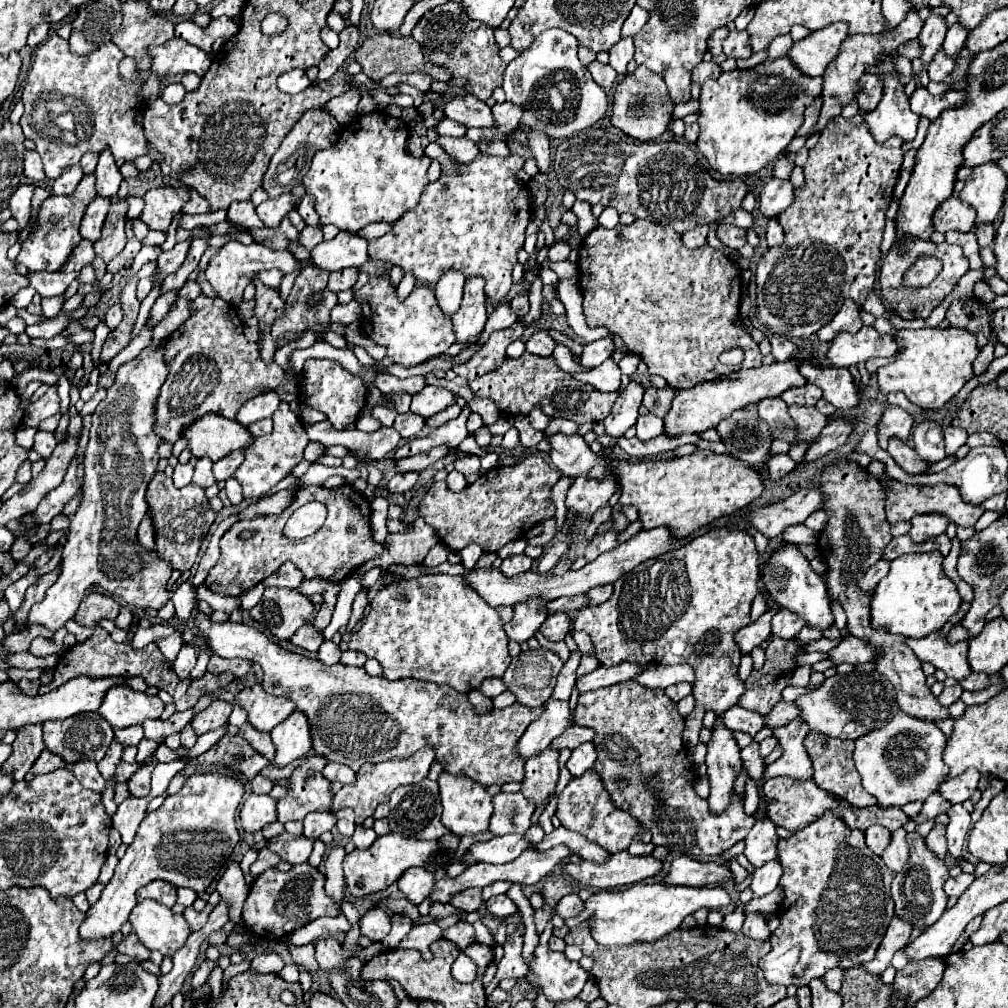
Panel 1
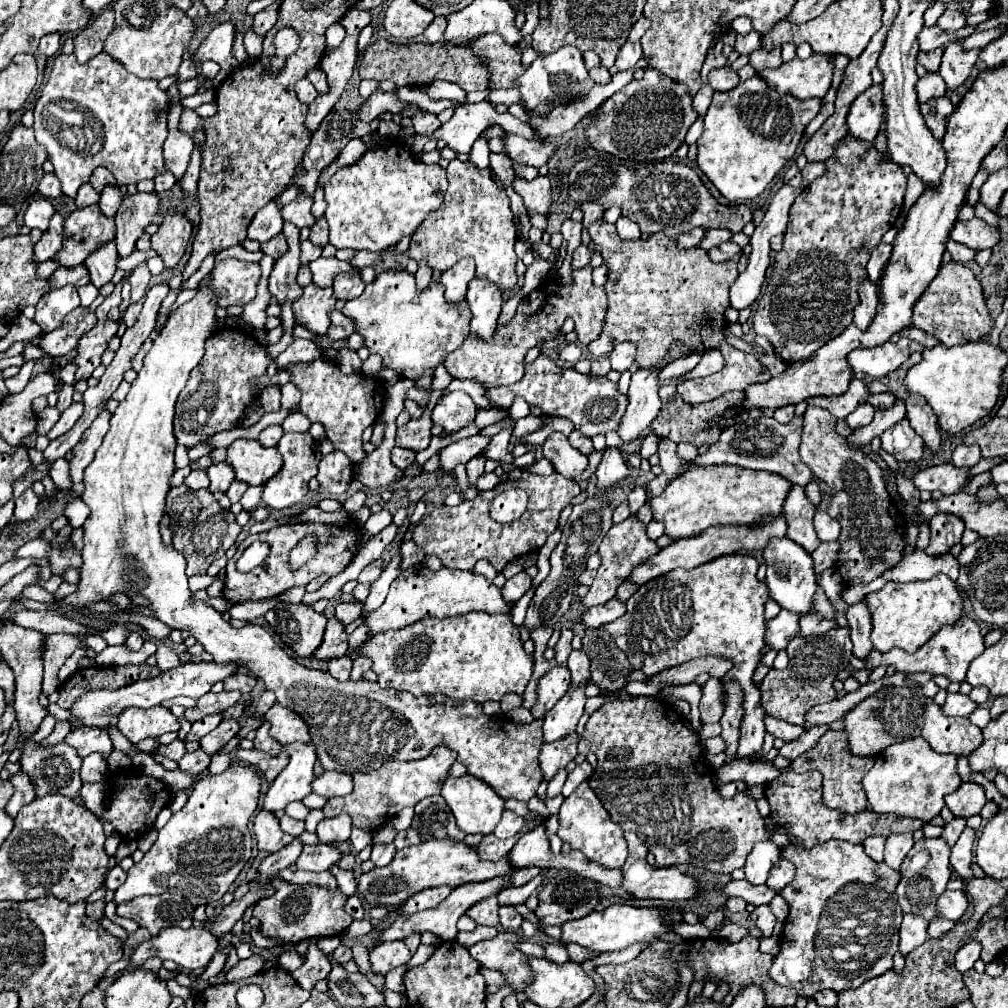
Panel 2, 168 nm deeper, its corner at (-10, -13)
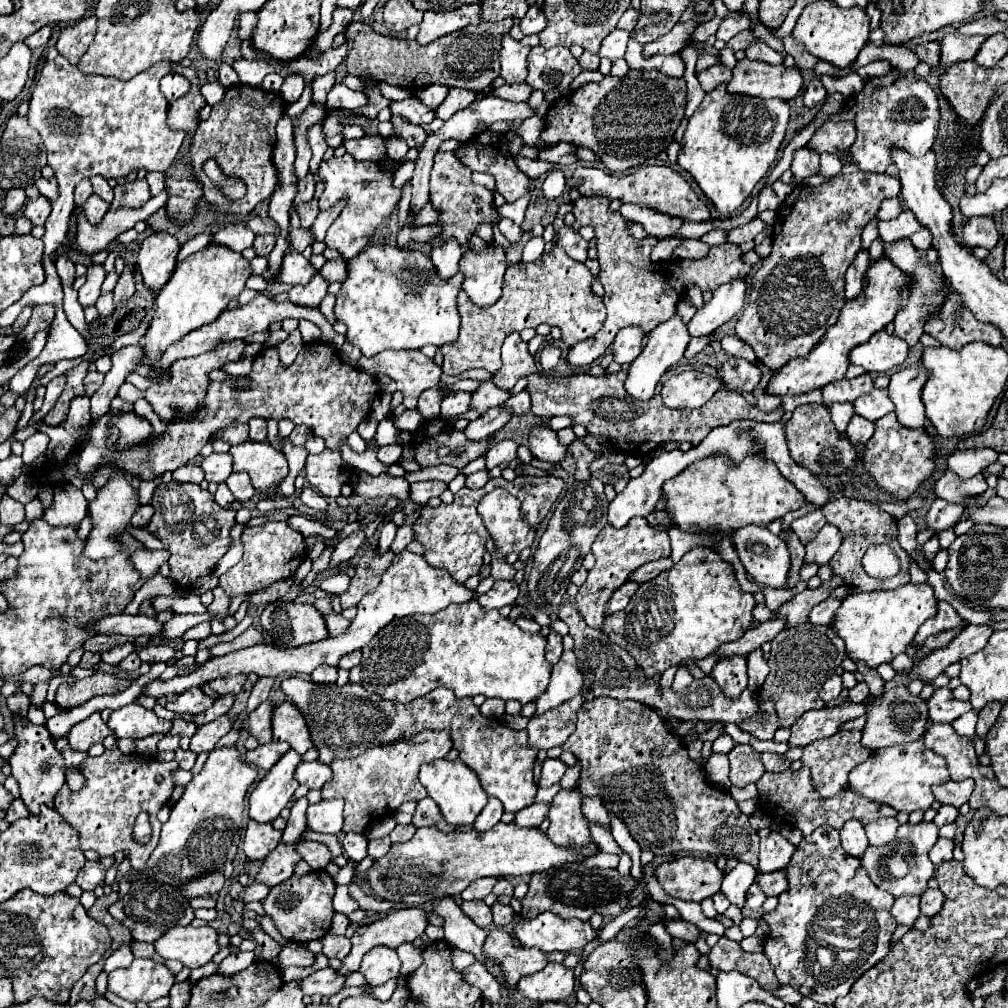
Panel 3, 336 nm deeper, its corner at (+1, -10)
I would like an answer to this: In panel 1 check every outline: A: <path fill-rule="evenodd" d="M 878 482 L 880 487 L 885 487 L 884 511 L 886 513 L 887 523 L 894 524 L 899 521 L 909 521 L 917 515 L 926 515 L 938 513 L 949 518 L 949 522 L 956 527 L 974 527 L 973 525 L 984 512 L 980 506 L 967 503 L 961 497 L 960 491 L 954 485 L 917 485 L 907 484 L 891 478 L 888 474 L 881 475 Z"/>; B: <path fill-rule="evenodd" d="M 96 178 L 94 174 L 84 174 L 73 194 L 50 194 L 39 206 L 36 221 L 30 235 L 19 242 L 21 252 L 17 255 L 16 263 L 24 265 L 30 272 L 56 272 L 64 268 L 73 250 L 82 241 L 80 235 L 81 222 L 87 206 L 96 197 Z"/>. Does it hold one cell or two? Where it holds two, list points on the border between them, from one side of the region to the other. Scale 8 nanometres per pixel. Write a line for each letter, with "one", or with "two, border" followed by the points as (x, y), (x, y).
A: one
B: one

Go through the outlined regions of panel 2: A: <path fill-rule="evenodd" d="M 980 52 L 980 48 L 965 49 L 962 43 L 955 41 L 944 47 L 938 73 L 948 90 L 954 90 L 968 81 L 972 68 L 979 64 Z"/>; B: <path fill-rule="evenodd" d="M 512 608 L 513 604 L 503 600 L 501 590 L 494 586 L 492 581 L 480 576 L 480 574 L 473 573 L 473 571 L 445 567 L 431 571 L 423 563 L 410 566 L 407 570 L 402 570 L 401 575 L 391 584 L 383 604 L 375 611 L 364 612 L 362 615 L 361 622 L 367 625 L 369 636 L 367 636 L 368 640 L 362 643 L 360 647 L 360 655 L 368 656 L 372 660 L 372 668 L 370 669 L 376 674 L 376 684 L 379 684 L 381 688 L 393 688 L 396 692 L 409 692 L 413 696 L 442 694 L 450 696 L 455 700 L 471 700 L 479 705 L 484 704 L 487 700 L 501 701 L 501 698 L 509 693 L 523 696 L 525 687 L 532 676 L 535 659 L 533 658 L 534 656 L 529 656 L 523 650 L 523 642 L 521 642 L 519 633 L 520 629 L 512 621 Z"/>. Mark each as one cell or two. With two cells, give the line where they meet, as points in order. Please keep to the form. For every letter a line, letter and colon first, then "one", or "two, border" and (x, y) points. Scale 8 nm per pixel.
A: one
B: two, border (510, 613), (473, 610), (442, 618), (424, 617), (398, 629), (382, 631), (368, 639)

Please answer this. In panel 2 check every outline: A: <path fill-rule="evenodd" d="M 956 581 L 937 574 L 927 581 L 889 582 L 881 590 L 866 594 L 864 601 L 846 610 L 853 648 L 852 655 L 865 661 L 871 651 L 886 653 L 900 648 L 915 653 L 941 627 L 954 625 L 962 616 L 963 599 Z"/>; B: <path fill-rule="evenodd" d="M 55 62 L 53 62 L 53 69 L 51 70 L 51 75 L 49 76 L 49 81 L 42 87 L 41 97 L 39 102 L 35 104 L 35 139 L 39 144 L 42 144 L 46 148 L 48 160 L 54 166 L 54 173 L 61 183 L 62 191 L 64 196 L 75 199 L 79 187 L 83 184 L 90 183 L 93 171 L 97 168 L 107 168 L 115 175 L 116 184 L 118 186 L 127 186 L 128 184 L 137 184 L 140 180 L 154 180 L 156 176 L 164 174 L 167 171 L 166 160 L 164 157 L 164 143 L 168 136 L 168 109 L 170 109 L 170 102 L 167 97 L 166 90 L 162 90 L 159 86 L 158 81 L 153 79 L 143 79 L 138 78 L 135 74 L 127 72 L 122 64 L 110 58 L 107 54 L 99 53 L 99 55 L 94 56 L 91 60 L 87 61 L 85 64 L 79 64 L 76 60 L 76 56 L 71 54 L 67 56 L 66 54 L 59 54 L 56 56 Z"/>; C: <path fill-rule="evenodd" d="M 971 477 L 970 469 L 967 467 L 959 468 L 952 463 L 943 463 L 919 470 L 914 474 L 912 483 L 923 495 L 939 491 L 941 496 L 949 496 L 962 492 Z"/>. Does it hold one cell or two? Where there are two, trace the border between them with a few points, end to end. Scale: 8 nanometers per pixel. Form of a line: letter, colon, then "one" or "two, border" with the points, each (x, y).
A: two, border (864, 600), (870, 614), (870, 639), (874, 649)
B: one
C: one

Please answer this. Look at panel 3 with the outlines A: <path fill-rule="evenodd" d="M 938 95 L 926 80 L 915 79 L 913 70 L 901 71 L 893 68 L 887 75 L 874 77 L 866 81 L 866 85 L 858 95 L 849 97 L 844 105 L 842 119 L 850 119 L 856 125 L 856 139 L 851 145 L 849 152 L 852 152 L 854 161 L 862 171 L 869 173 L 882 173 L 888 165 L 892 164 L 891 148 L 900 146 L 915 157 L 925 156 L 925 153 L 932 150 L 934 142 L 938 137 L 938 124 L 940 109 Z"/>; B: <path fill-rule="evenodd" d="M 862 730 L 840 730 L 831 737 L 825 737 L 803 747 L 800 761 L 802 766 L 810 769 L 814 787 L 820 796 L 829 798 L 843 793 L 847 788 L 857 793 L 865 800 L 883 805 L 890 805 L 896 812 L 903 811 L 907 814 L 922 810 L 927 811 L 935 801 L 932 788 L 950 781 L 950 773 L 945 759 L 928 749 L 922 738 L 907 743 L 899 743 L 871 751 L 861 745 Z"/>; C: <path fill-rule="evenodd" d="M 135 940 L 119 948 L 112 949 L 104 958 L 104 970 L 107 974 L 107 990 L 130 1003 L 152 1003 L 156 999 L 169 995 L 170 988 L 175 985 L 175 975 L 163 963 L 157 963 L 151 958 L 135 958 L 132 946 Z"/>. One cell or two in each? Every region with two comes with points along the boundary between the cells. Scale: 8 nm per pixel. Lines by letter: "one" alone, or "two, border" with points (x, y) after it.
A: one
B: two, border (871, 751), (867, 758), (848, 774), (847, 787)
C: two, border (135, 958), (125, 968), (116, 968), (106, 973)

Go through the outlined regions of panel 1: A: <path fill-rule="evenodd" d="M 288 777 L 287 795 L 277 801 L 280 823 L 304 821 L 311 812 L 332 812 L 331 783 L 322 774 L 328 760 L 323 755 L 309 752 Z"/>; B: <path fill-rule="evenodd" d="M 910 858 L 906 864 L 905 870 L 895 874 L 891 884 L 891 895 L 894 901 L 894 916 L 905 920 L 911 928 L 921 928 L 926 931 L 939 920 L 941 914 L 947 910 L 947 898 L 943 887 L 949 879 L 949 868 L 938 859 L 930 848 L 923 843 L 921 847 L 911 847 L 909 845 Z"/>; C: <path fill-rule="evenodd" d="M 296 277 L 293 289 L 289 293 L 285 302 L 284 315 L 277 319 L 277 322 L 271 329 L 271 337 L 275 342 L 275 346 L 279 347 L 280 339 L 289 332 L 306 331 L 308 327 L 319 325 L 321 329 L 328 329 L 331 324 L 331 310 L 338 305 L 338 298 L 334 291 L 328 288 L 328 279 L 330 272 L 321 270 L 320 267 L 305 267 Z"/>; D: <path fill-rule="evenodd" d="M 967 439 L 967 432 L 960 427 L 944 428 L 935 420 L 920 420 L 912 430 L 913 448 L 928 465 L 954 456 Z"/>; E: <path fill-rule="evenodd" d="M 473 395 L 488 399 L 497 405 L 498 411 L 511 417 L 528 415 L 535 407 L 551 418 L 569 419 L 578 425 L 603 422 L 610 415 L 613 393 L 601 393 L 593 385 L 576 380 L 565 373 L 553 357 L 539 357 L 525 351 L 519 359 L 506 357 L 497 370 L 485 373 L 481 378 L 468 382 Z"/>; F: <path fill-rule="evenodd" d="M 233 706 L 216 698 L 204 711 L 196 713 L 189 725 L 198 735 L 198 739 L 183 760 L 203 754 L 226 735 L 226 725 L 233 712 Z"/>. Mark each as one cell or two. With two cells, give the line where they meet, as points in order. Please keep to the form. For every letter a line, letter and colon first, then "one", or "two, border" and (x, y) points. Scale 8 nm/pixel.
A: one
B: one
C: one
D: two, border (944, 428), (942, 431), (943, 447), (947, 456)
E: one
F: two, border (225, 726), (219, 726), (198, 736)

